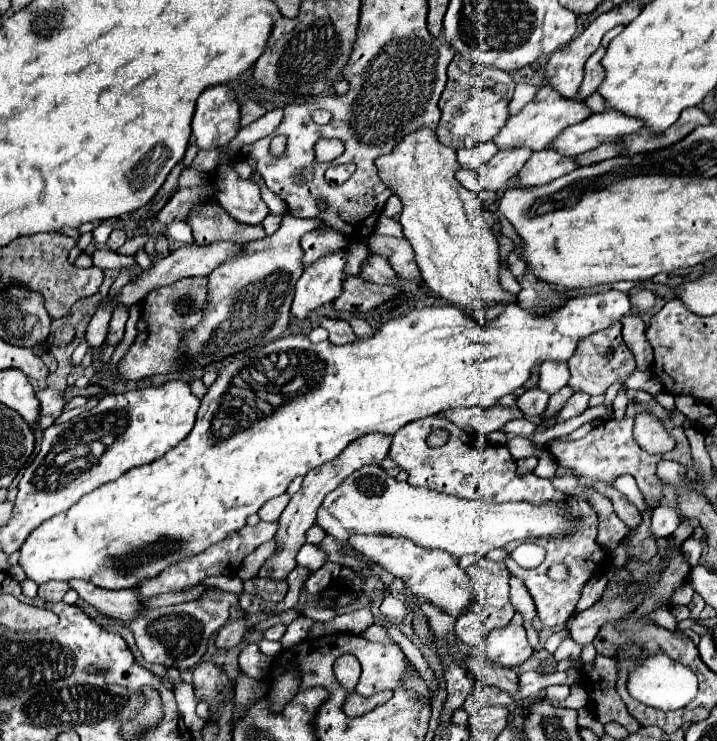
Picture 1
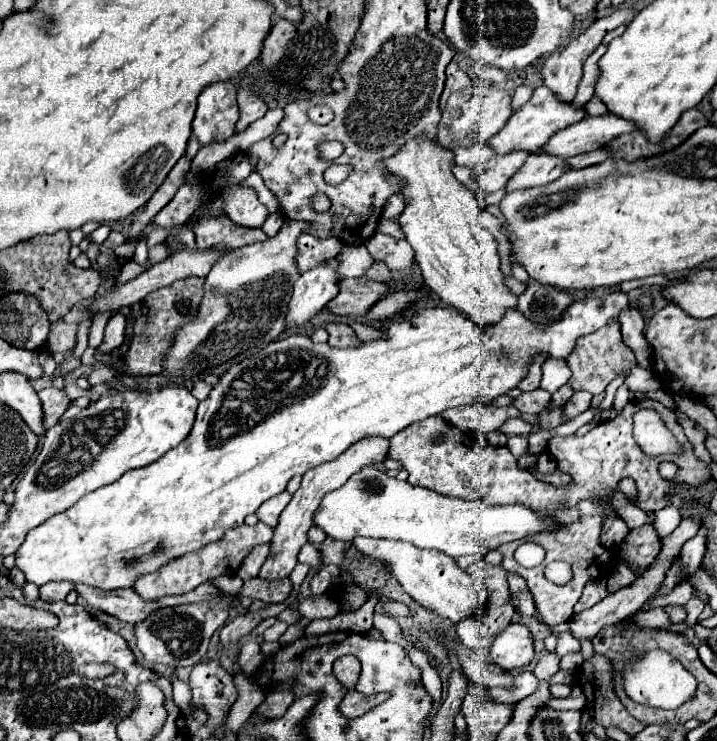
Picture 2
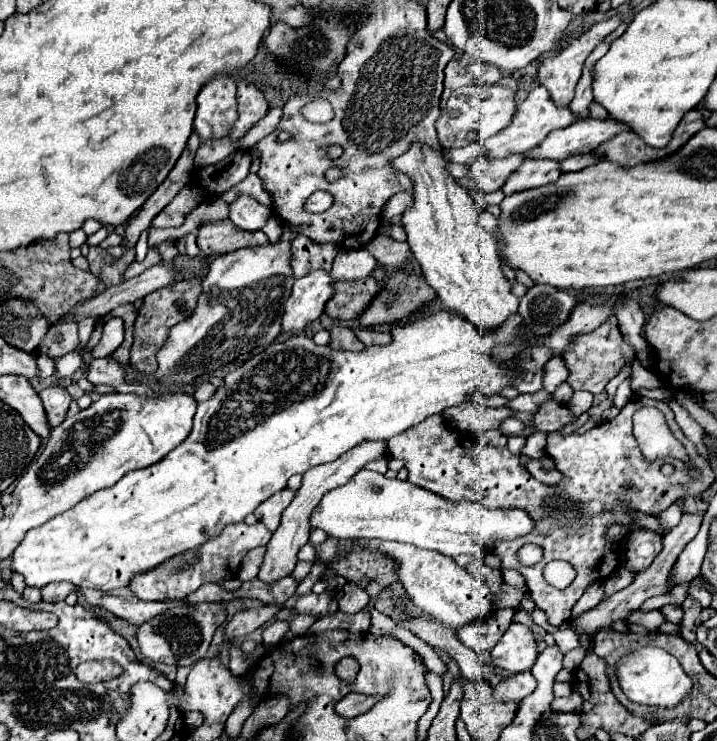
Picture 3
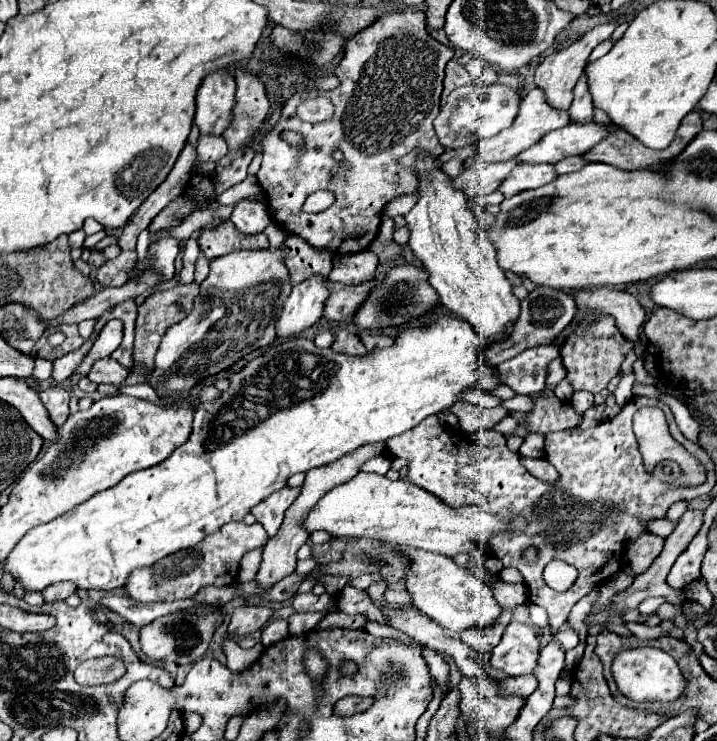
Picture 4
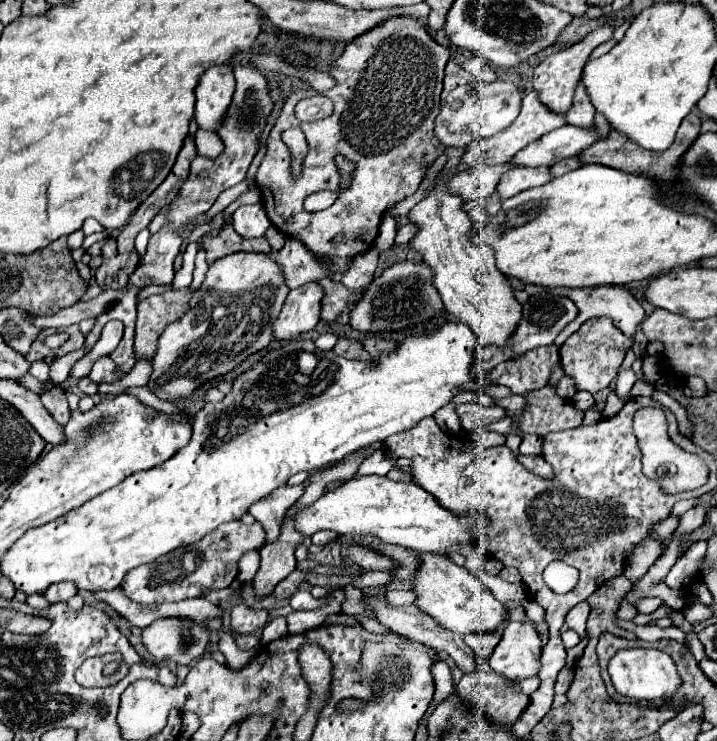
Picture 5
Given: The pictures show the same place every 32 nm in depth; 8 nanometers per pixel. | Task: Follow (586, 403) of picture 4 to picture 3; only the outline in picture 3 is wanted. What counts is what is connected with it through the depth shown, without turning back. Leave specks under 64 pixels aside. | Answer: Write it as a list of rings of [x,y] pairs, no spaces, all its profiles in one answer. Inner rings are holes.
[[[574,392],[572,400],[568,402],[568,410],[576,416],[590,410],[592,406],[592,394],[590,392]]]

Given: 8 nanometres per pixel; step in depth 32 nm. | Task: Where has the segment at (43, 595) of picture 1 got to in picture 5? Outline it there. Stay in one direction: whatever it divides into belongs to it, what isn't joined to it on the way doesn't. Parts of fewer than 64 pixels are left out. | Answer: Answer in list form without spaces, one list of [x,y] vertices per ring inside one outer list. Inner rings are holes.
[[[52,584],[46,592],[44,598],[54,604],[54,602],[66,602],[70,596],[74,596],[78,592],[78,588],[74,584]]]

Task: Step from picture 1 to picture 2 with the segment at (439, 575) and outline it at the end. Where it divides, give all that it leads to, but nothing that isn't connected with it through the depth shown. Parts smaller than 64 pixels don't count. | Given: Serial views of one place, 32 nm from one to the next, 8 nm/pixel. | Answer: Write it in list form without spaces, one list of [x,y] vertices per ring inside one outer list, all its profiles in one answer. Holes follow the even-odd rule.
[[[364,536],[352,538],[352,546],[362,554],[372,556],[374,560],[380,560],[388,568],[388,572],[394,574],[394,578],[402,584],[404,592],[410,594],[416,604],[436,612],[442,618],[458,622],[466,616],[472,616],[474,612],[478,612],[478,608],[484,606],[486,592],[482,588],[474,588],[472,578],[458,568],[454,558],[450,558],[444,552],[422,550],[404,540],[384,540],[384,538],[364,538]]]

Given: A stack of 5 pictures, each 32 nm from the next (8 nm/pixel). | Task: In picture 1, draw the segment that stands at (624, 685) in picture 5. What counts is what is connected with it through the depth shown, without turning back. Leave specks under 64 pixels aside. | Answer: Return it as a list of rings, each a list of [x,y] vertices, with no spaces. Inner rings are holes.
[[[654,654],[644,658],[628,678],[628,692],[640,700],[642,704],[648,704],[658,710],[680,710],[686,704],[690,704],[698,692],[698,680],[694,672],[674,660],[670,660],[666,654]]]

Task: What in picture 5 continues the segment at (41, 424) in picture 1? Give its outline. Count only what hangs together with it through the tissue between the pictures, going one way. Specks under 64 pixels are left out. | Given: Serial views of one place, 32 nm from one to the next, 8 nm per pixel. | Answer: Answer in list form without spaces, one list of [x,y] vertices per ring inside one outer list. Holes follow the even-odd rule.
[[[54,386],[46,392],[42,392],[42,404],[46,406],[46,410],[50,412],[50,416],[58,422],[58,424],[66,424],[66,420],[70,418],[70,408],[68,408],[68,400],[66,400],[66,390],[62,386]]]

